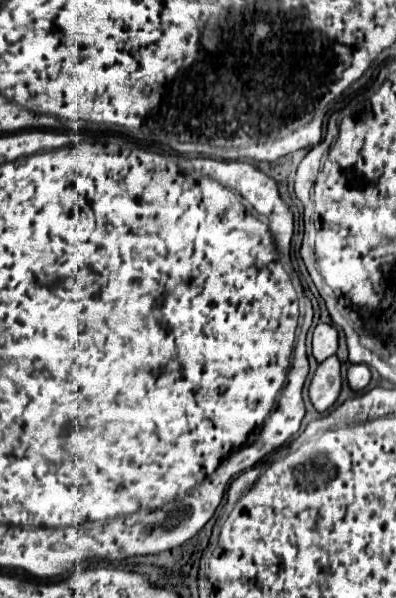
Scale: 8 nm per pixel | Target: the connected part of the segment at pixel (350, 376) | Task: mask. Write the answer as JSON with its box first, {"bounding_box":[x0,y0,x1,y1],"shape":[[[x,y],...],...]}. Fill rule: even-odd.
{"bounding_box":[347,364,371,392],"shape":[[[359,364],[357,366],[349,366],[349,370],[347,370],[347,382],[349,382],[349,386],[351,386],[353,392],[363,390],[369,384],[369,380],[371,380],[371,374],[369,374],[367,366],[359,366]]]}

